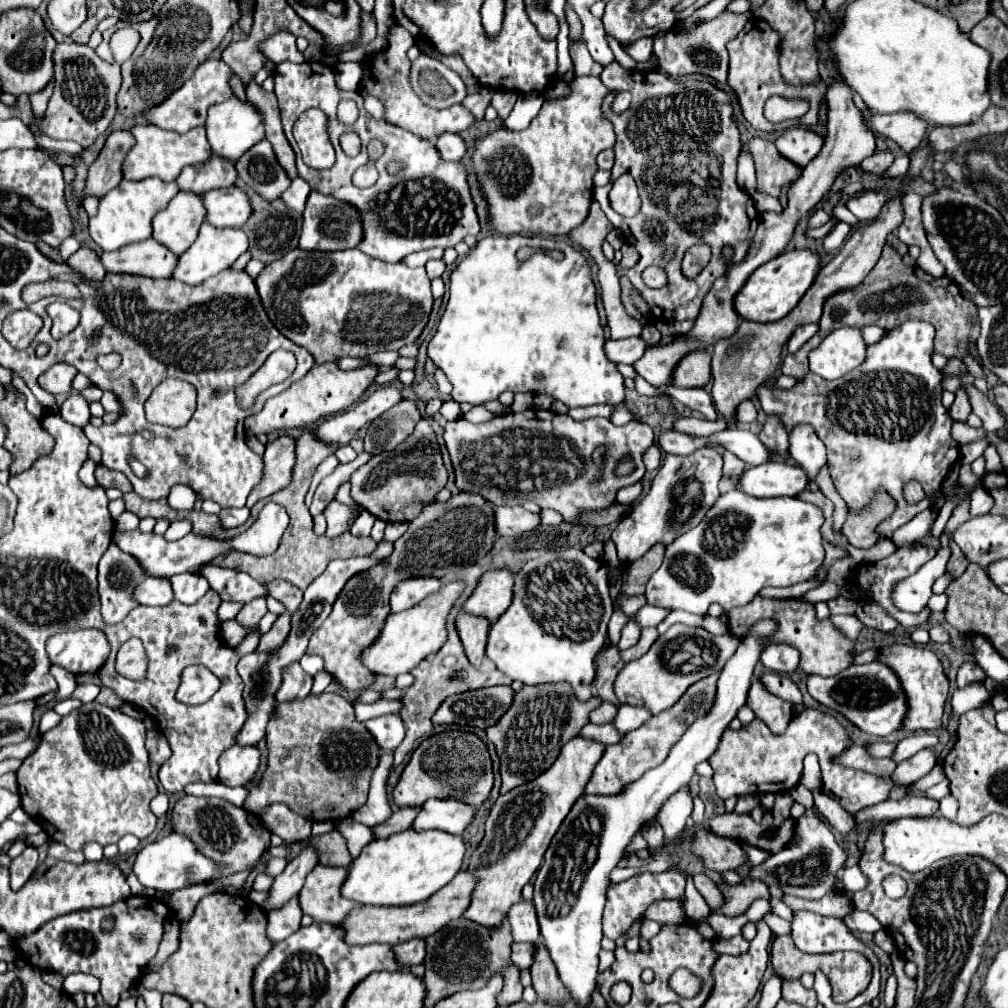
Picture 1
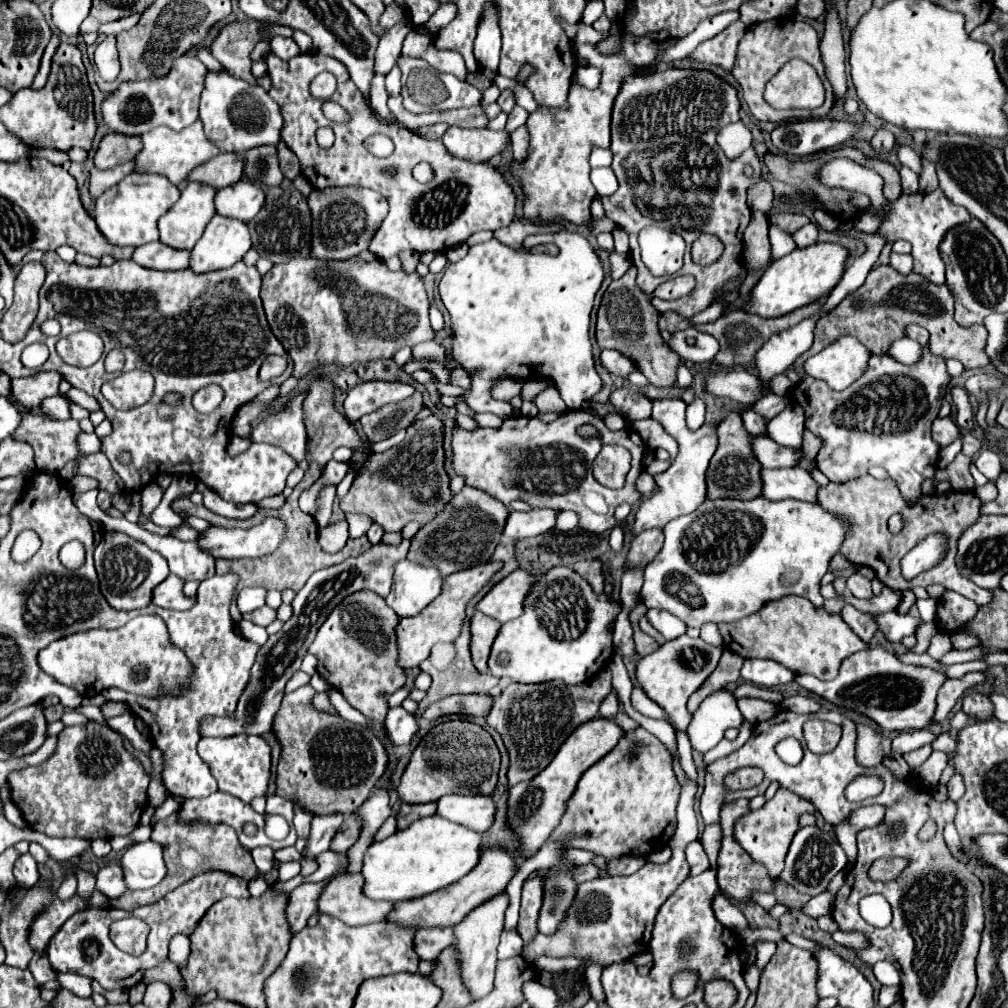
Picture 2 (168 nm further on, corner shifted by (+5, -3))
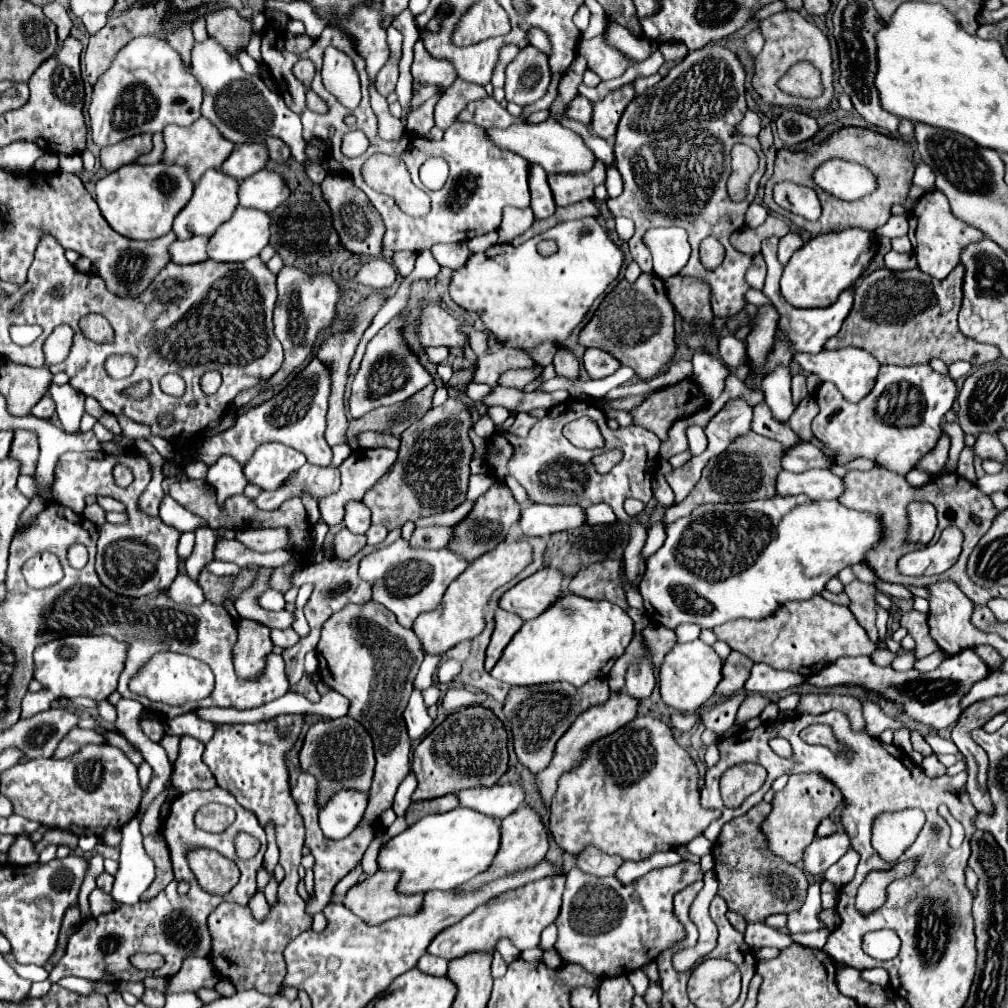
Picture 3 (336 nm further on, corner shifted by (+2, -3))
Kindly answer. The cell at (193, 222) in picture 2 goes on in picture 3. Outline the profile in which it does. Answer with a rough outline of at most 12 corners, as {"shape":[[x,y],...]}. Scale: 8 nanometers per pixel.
{"shape":[[207,170],[183,212],[177,240],[213,236],[239,206],[239,182]]}

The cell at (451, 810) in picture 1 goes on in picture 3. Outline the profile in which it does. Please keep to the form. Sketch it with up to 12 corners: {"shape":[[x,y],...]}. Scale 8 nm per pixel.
{"shape":[[515,784],[463,790],[459,806],[501,822],[523,804]]}

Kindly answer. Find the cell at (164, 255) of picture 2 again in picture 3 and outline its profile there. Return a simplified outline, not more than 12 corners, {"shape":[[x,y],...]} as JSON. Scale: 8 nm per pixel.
{"shape":[[207,236],[173,242],[171,262],[195,264],[207,260]]}

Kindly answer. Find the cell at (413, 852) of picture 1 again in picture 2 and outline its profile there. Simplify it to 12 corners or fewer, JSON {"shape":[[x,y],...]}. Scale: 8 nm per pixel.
{"shape":[[426,816],[374,842],[372,900],[412,900],[464,878],[482,834]]}

